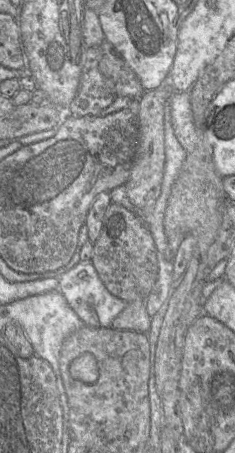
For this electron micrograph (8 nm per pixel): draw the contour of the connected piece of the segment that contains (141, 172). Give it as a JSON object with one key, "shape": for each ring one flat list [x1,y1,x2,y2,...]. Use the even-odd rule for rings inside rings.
{"shape":[[169,73,165,82,154,90,145,91,139,99,139,148,125,188,131,203,145,215,151,214,161,193,165,166,164,109,173,93]]}

